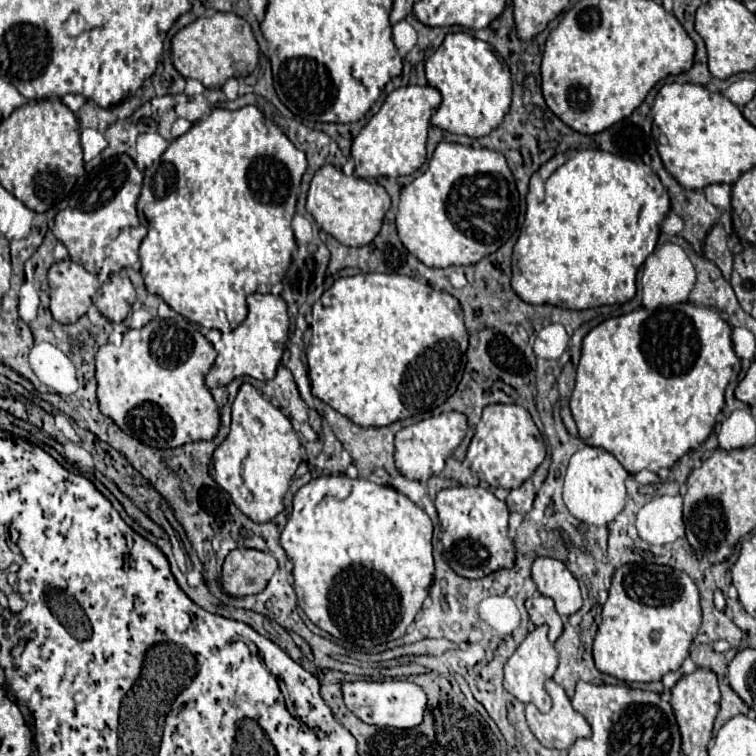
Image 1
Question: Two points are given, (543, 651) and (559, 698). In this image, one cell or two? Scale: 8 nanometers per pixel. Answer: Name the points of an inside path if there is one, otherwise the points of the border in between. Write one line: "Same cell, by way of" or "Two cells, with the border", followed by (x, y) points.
Two cells, with the border (525, 704), (535, 705), (542, 713), (547, 713), (552, 708), (552, 700), (546, 691), (545, 684), (546, 681), (553, 678)

